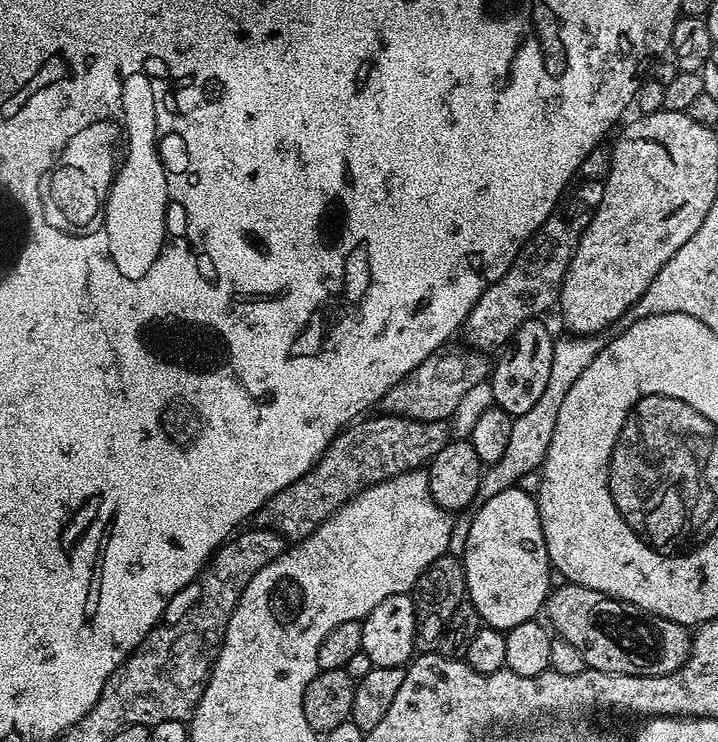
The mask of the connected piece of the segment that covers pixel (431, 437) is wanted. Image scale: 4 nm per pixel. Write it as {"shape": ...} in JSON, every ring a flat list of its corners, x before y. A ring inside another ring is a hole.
{"shape":[[369,415,359,422,353,422,338,433,321,454,319,462,306,475,298,478,298,482,290,482,290,486,284,490,278,490,274,498,260,507,254,517,255,523,261,528,272,528,285,541,305,540,318,524,333,516,362,489,403,472,423,469,450,439,449,425,439,420,379,415]]}

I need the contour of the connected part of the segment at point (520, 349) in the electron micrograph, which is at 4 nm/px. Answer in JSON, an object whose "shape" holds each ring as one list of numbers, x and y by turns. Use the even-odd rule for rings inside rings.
{"shape":[[540,318,522,322,522,326,514,330,511,340,499,353,500,361,491,365,492,403,507,416,515,418,526,414,526,410,532,409,546,390,546,381,550,379,550,362,554,358,554,336,548,333,544,322]]}

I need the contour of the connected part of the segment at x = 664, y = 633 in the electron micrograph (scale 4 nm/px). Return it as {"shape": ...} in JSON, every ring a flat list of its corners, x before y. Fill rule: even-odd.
{"shape":[[567,582,561,585,561,588,553,587,548,593,547,623,559,639,572,643,582,653,584,663,591,671,668,676,684,664,693,637,685,625,652,616,638,606,603,596,598,590]]}

